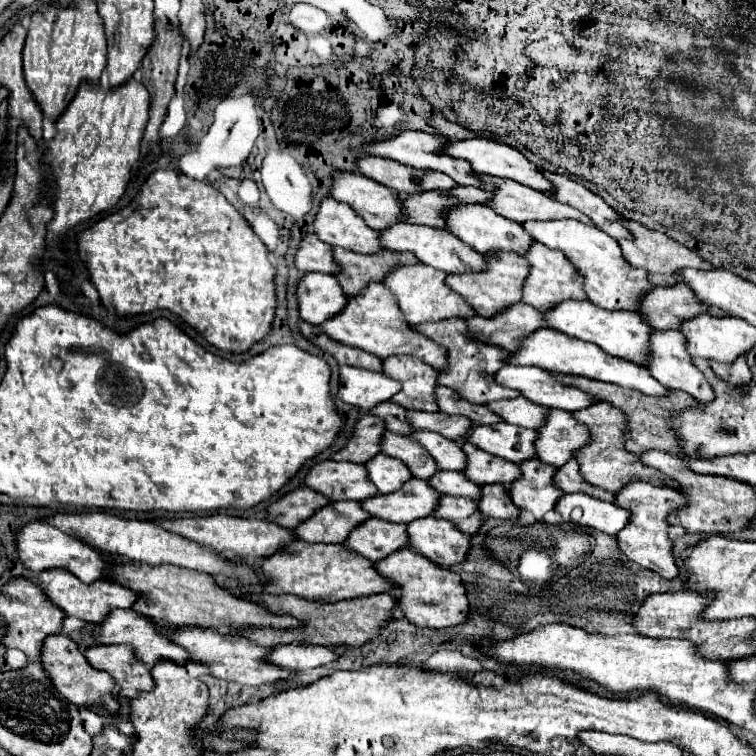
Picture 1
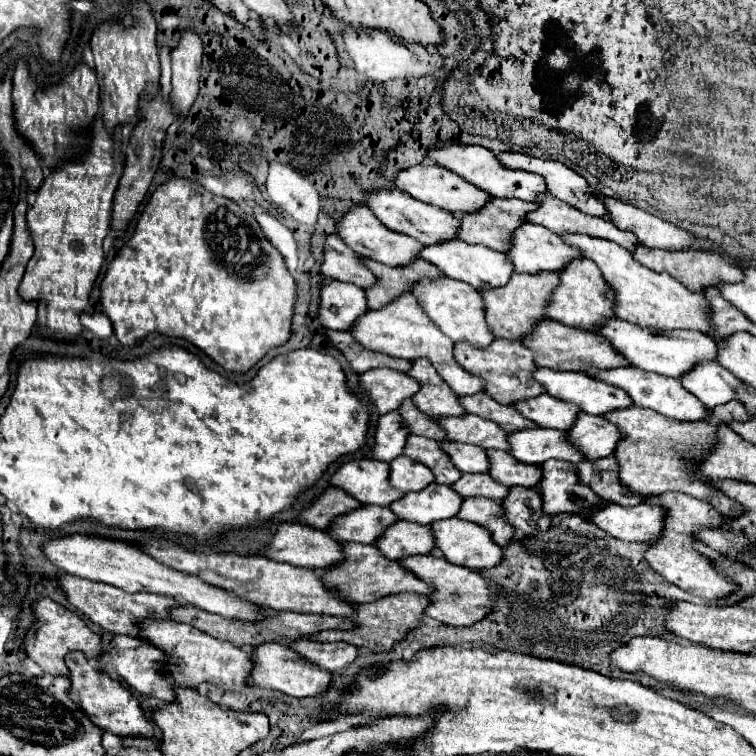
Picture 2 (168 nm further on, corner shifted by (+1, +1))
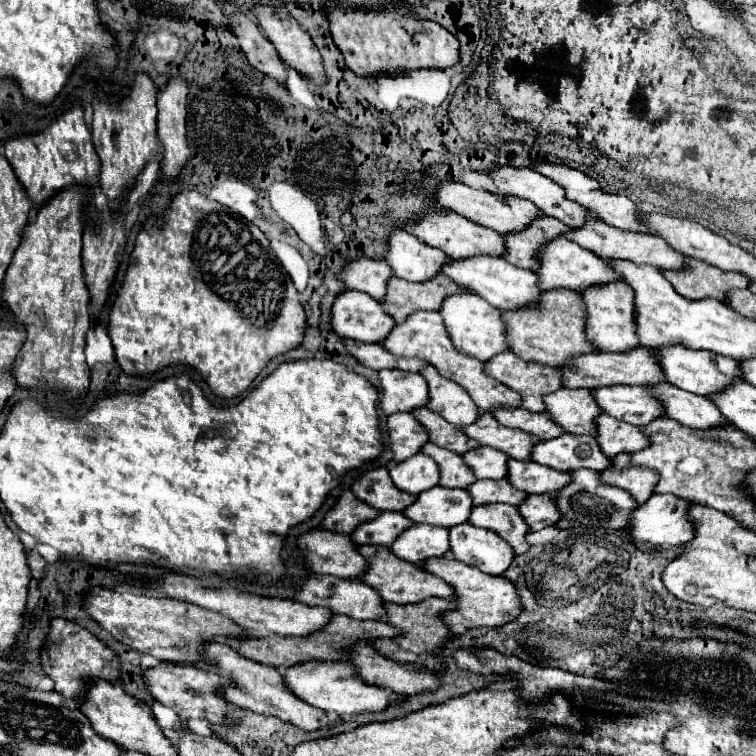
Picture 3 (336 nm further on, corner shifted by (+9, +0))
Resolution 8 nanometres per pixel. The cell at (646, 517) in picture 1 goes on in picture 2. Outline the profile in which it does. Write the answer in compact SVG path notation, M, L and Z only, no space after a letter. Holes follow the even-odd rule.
M665 492L661 496L647 496L645 504L657 504L657 506L665 506L667 508L667 518L665 518L665 528L659 540L649 542L649 550L645 552L647 562L653 566L655 572L659 572L667 582L679 586L685 592L691 592L699 598L705 600L715 600L715 598L729 598L731 594L735 594L739 590L739 584L729 578L727 574L719 572L711 558L707 558L705 554L697 552L693 548L697 536L697 530L703 528L719 528L727 524L727 516L719 514L709 502L705 500L697 500L693 496L681 494L681 492Z

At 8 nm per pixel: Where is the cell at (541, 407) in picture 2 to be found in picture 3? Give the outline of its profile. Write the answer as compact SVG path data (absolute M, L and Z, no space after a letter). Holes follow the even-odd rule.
M557 389L545 395L545 413L567 433L593 435L599 407L589 389Z

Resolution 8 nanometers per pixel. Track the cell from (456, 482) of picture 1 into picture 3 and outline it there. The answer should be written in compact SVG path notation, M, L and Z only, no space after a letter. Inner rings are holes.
M507 479L475 481L473 485L469 485L467 493L473 497L473 505L489 505L489 503L519 505L527 497L527 493L521 493L521 491L513 489Z

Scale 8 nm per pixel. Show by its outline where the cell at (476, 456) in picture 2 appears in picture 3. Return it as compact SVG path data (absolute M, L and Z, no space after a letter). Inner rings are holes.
M477 447L469 449L469 453L463 453L461 457L477 479L503 479L507 475L509 457L497 449Z

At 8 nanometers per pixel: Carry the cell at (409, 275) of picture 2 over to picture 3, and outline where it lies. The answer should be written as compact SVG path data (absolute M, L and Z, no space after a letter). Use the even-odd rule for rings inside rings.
M443 273L421 283L409 283L405 279L391 277L387 283L385 299L379 303L385 309L385 313L389 313L395 321L403 321L415 309L437 311L445 297L461 291L467 291L467 289L455 285Z

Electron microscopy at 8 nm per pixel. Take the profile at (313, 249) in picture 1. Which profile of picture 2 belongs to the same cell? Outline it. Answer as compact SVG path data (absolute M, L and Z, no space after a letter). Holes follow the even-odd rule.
M339 236L327 238L321 274L325 278L351 282L361 288L371 288L377 282L377 276L363 264L363 256L351 250Z

